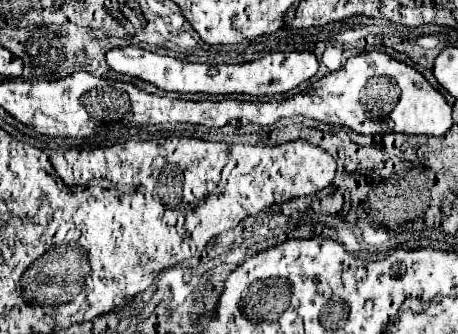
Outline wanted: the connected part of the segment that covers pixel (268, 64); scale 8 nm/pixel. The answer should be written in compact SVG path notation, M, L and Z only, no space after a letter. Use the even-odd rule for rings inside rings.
M113 48L107 52L107 64L121 74L147 80L161 90L167 92L191 92L191 94L251 94L251 96L271 96L283 94L293 90L305 80L311 80L317 70L319 62L317 56L309 50L305 52L275 52L267 54L265 58L247 62L247 64L231 64L231 66L209 66L209 64L189 64L181 62L171 56L153 54L141 48Z

